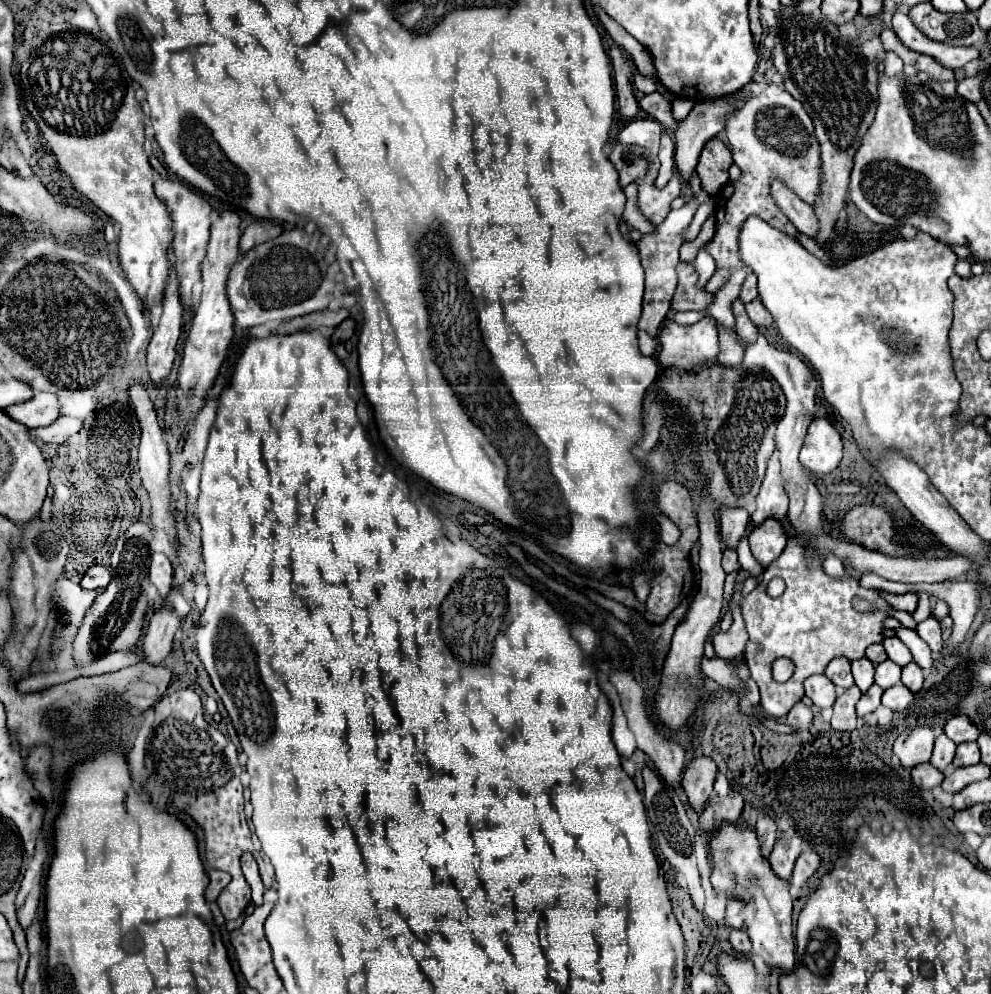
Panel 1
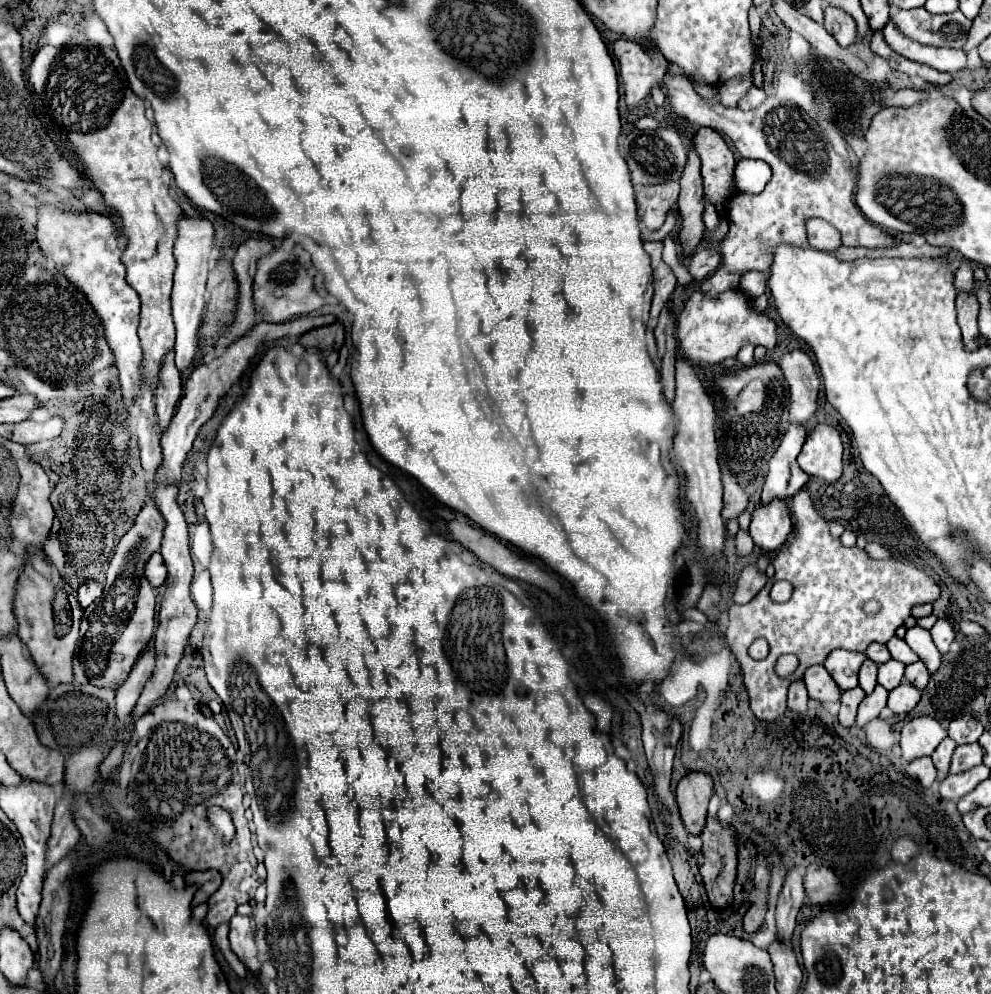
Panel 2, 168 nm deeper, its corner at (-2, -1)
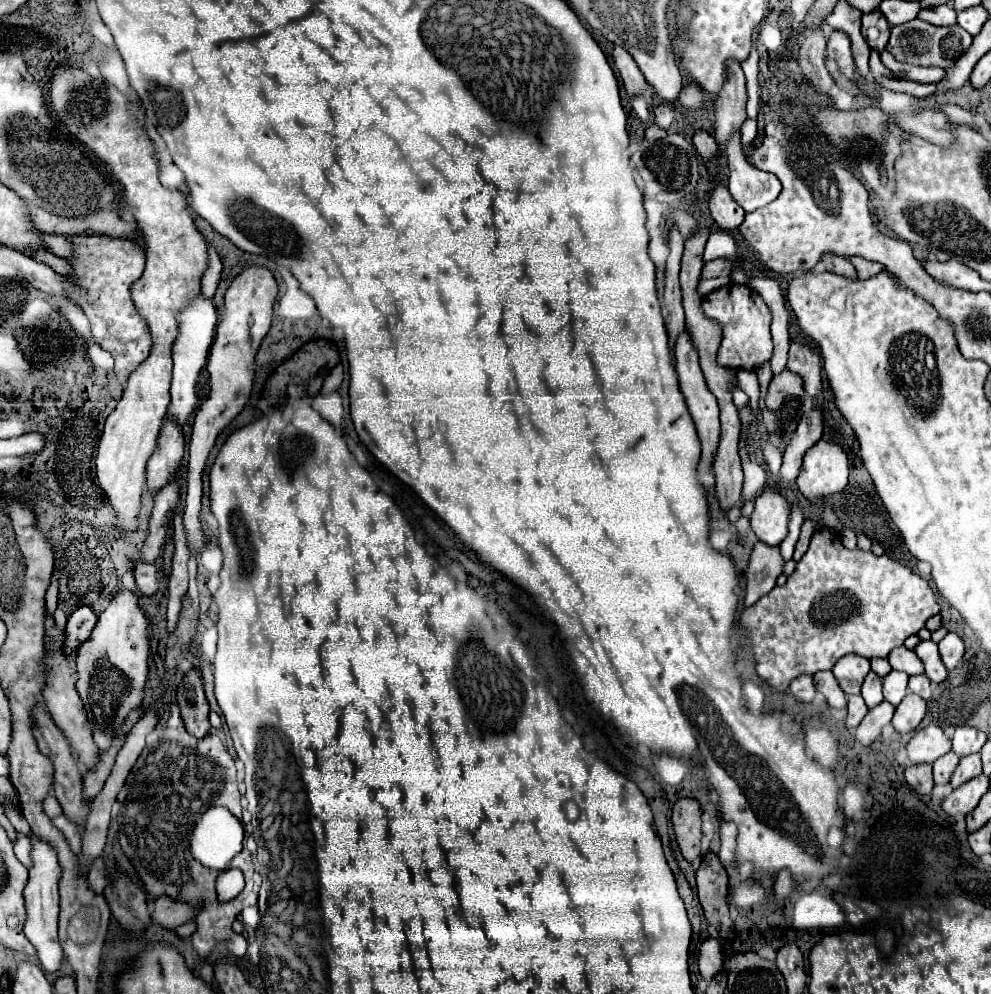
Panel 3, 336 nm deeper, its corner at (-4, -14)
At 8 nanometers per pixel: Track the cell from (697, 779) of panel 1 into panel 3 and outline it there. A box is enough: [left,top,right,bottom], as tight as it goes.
[672,799,702,861]

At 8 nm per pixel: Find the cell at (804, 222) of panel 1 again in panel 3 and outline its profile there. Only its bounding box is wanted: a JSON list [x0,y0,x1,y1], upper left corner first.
[822,253,856,277]

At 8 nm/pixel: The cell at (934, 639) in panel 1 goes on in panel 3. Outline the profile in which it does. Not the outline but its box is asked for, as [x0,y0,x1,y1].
[938,633,964,669]

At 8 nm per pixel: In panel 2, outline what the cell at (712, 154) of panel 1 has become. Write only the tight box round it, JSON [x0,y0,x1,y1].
[694,128,734,216]

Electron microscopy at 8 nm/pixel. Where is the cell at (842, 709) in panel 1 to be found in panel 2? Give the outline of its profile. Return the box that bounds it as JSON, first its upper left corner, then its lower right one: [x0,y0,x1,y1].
[838,688,864,728]

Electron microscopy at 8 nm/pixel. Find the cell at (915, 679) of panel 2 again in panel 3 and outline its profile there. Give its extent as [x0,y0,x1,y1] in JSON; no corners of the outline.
[908,675,932,699]

